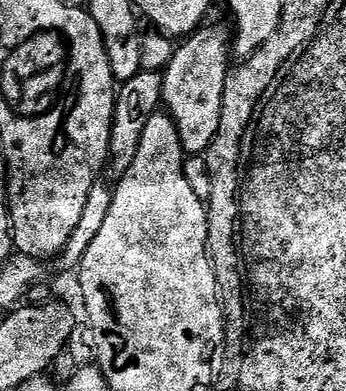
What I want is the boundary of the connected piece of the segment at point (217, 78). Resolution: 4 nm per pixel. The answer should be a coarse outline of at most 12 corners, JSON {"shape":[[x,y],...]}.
{"shape":[[208,22],[162,72],[189,157],[212,147],[234,36]]}

